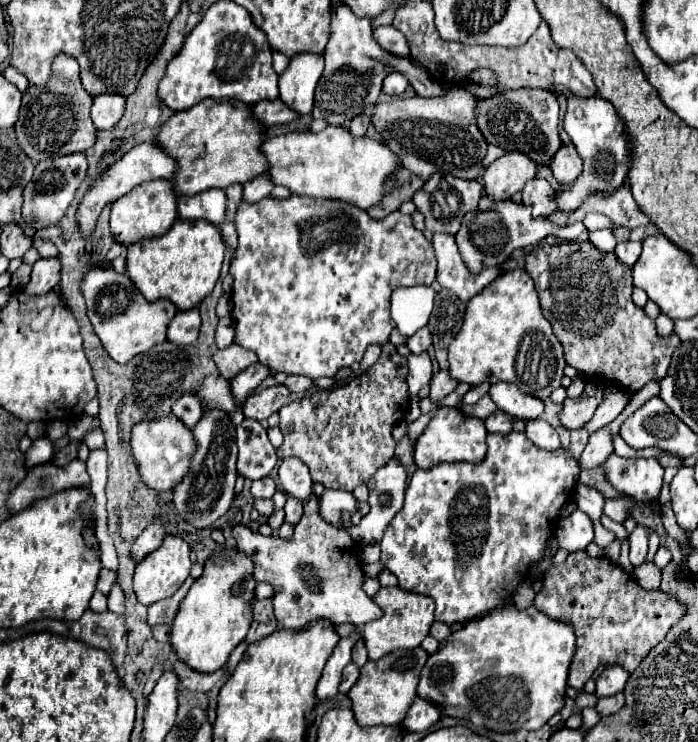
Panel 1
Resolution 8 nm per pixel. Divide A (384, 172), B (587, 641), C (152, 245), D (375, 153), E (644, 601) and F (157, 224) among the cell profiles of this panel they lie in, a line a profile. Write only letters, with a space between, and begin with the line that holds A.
A D
B E
C
F

